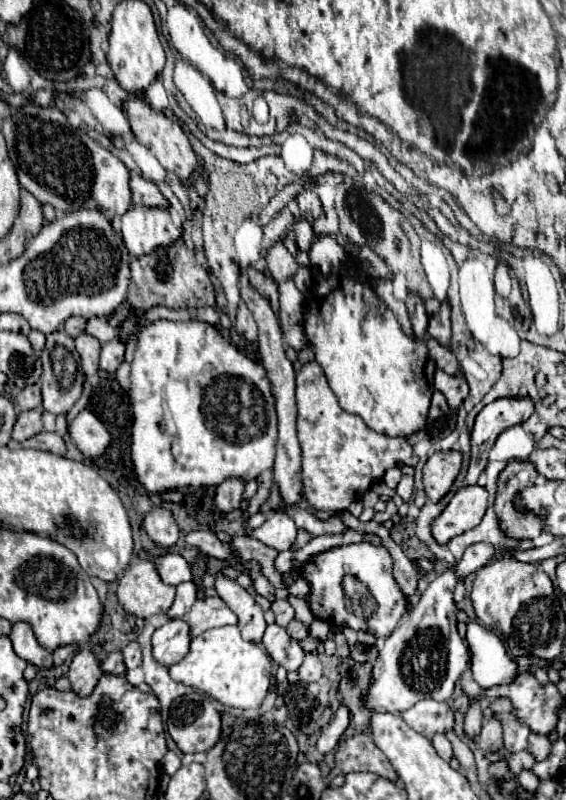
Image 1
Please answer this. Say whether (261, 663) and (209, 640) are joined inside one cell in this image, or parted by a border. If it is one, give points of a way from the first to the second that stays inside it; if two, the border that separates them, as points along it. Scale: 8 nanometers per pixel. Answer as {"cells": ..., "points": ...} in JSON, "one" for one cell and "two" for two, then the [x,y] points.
{"cells":"one","points":[[222,653]]}

